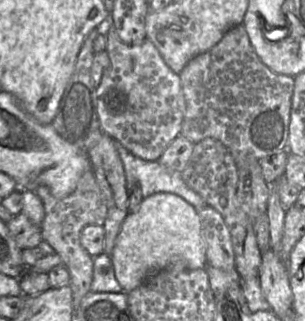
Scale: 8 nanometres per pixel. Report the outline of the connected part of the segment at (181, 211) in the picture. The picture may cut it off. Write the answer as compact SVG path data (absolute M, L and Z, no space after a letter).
M159 192L144 198L139 208L129 212L124 219L111 259L115 277L126 293L141 285L152 273L169 266L183 266L187 269L206 268L206 248L198 211L182 197L169 192Z

